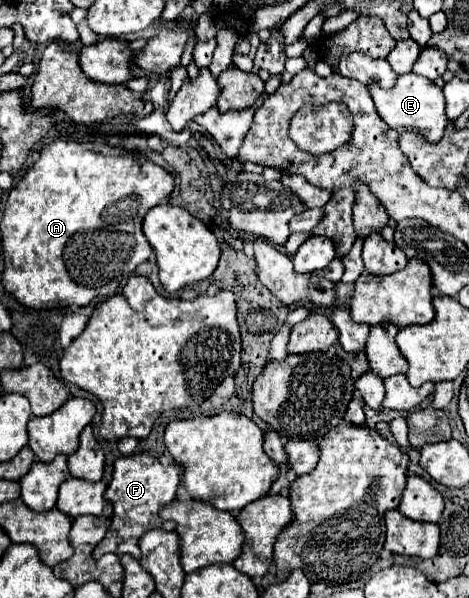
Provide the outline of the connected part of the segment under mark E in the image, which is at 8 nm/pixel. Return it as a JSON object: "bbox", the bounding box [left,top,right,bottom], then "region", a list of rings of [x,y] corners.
{"bbox":[368,73,448,143],"region":[[[416,73],[400,75],[394,89],[384,91],[378,85],[368,87],[378,115],[398,133],[418,133],[422,135],[428,143],[438,143],[444,137],[444,131],[448,127],[448,117],[446,117],[446,101],[442,95],[442,89],[436,87],[432,81],[426,77],[418,77]]]}

